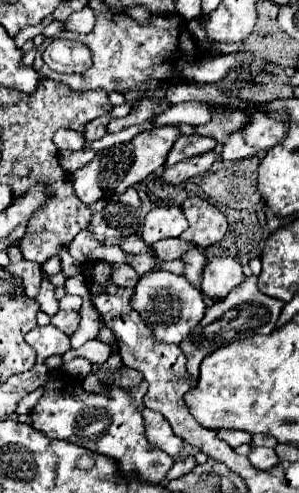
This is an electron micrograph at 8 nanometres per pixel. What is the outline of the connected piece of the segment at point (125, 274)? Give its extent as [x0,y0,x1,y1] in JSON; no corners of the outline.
[111,263,139,287]

